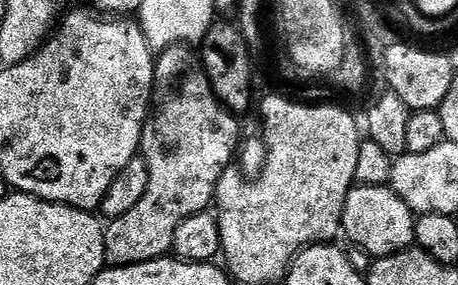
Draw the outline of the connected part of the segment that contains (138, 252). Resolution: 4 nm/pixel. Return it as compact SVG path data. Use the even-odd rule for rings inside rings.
M187 44L170 46L156 57L156 84L152 86L152 104L144 133L140 137L140 153L146 163L150 181L146 195L132 210L107 222L104 230L104 260L109 266L137 265L156 261L171 254L174 231L190 215L205 212L213 204L218 179L233 164L236 144L240 141L240 125L229 110L216 98L197 54Z

